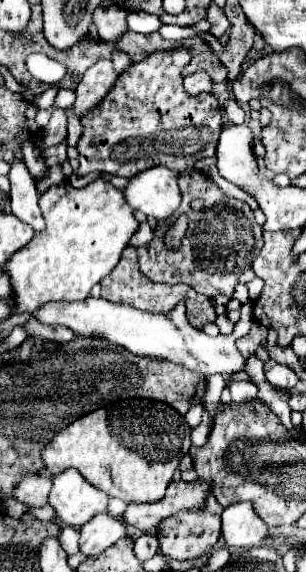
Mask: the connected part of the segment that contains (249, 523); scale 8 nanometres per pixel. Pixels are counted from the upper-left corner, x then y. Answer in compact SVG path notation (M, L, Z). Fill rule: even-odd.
M238 502L222 512L222 536L230 548L250 548L264 542L272 544L276 550L284 544L286 536L270 536L260 516L254 512L252 502Z

